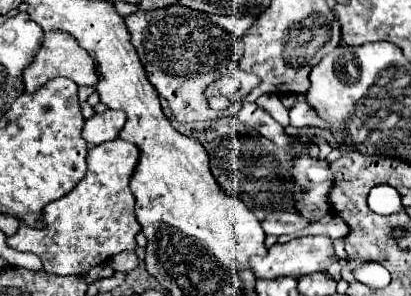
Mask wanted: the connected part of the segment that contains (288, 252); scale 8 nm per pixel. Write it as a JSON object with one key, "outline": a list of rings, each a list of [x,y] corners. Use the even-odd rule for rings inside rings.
{"outline":[[[329,235],[299,237],[289,243],[275,243],[265,257],[251,259],[257,279],[275,279],[279,275],[303,277],[317,271],[327,271],[335,261],[333,239]]]}

